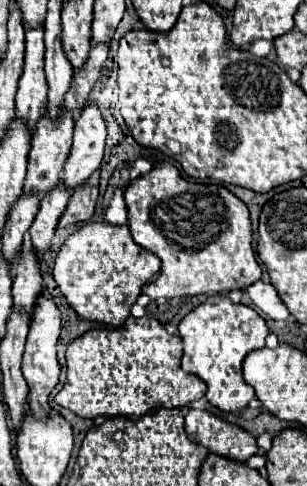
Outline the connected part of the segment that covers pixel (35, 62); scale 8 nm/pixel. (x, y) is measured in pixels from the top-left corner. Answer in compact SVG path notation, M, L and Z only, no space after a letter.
M24 28L24 30L26 30L26 56L24 72L18 82L16 114L28 120L30 130L34 130L34 124L42 116L46 106L46 78L42 72L44 32L42 28Z

